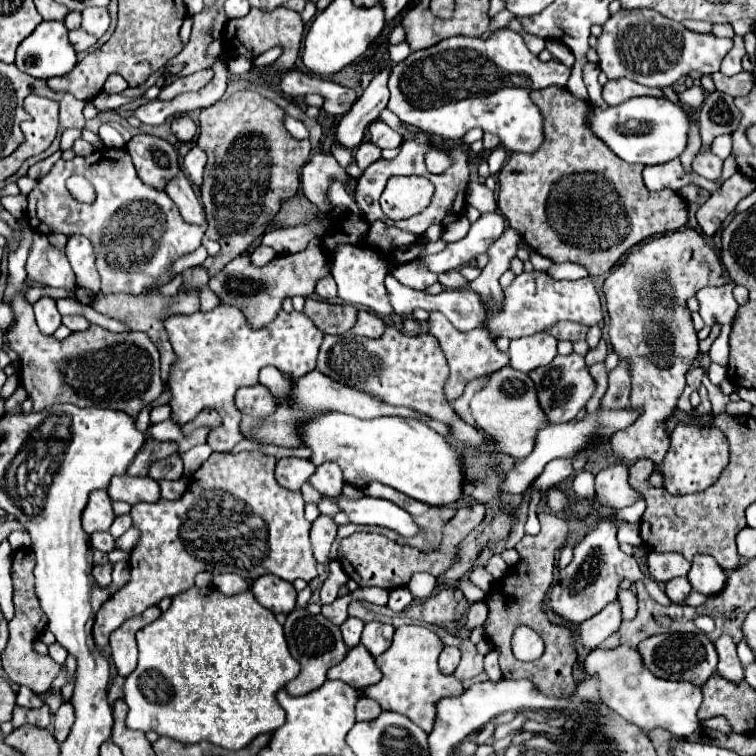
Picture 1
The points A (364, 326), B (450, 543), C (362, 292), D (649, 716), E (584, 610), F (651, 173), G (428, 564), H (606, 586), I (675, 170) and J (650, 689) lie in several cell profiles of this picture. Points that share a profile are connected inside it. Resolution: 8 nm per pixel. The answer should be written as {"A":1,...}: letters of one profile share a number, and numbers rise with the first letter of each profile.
{"A":1,"B":2,"C":3,"D":4,"E":5,"F":6,"G":2,"H":5,"I":6,"J":4}

